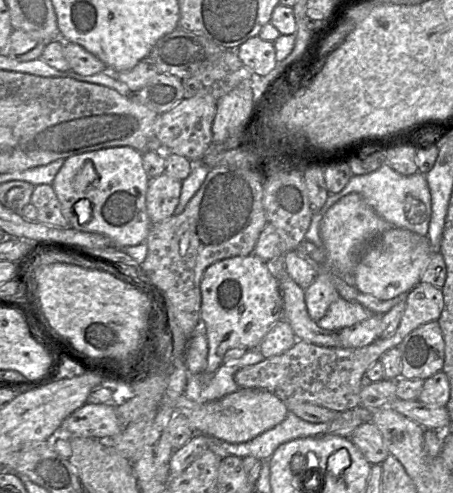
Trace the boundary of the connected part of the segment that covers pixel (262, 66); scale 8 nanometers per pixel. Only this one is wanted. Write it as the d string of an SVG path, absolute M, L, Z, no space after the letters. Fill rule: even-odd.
M251 37L237 48L240 60L254 74L265 76L276 66L276 51L274 42Z

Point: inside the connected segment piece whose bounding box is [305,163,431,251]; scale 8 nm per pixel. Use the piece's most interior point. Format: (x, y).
(404, 201)

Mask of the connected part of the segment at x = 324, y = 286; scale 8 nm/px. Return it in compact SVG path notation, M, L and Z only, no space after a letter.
M317 274L304 291L307 311L316 322L326 314L330 304L339 297L329 274Z

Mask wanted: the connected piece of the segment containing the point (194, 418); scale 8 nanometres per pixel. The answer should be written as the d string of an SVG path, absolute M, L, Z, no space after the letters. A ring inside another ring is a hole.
M239 388L221 399L198 403L181 395L172 416L185 415L195 433L208 435L228 443L247 442L281 423L289 410L273 393L264 389Z

